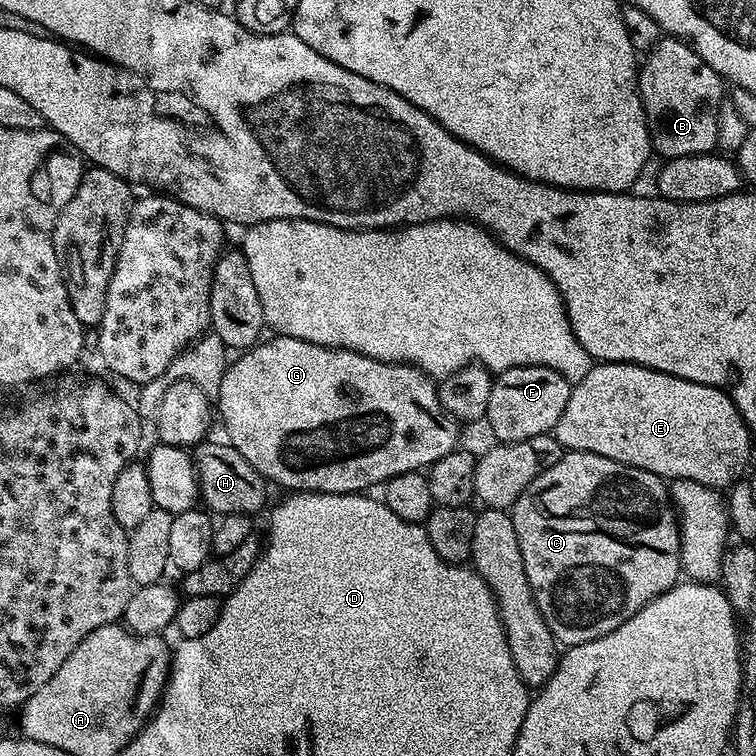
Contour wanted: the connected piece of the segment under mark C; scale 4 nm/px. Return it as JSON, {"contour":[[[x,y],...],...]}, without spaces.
{"contour":[[[565,451],[564,456],[558,462],[554,462],[554,466],[550,466],[550,470],[538,474],[538,478],[534,478],[530,486],[526,486],[518,502],[512,505],[510,515],[514,522],[514,534],[518,534],[518,550],[522,550],[522,566],[526,566],[526,578],[530,578],[530,590],[534,594],[534,602],[542,618],[546,618],[546,626],[550,626],[550,630],[561,645],[571,646],[590,642],[594,638],[602,638],[618,630],[622,622],[634,618],[634,614],[638,614],[642,606],[646,606],[651,600],[673,588],[681,579],[680,521],[675,508],[672,507],[669,485],[646,470],[614,462],[614,458],[602,458],[602,454],[589,452]]]}

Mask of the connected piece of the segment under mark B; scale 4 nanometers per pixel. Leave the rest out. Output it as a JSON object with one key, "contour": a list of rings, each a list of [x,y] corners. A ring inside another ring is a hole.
{"contour":[[[665,35],[657,40],[653,48],[649,48],[643,57],[642,63],[638,68],[638,87],[640,90],[640,101],[644,107],[644,113],[648,119],[648,133],[652,139],[652,151],[658,157],[664,160],[673,160],[674,158],[682,158],[683,156],[703,156],[711,153],[717,147],[716,139],[718,138],[718,114],[720,113],[721,104],[726,100],[726,81],[723,76],[718,75],[700,55],[692,49],[691,44],[687,44],[685,40],[677,40],[675,36]]]}

